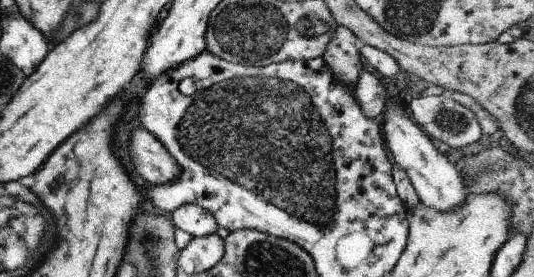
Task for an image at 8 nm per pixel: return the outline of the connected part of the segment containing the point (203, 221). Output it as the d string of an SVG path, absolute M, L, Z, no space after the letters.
M184 203L176 207L171 215L173 226L189 233L192 238L215 234L218 227L213 214L197 204Z

